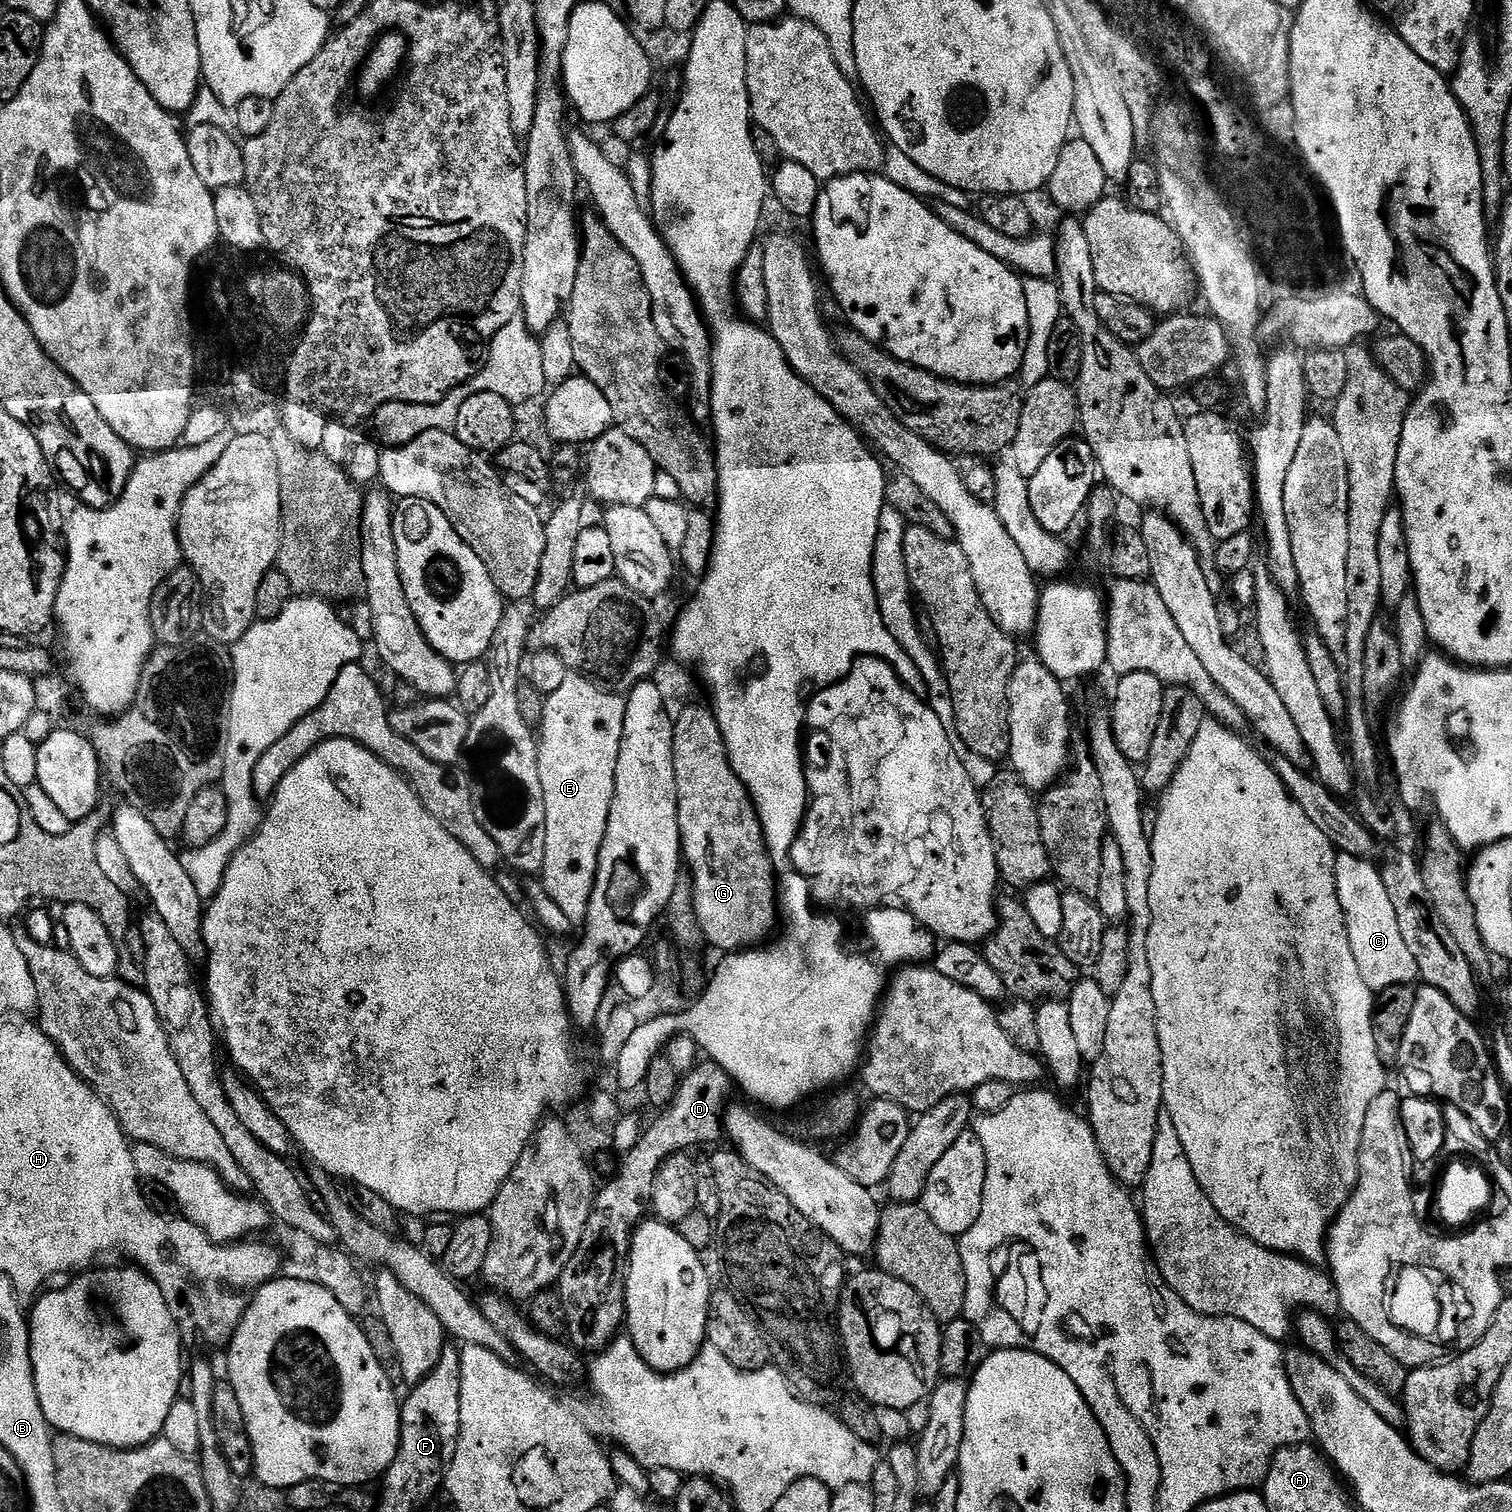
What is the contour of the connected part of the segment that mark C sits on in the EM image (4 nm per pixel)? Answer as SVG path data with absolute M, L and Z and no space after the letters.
M1337 855L1336 889L1346 918L1350 950L1354 950L1354 962L1358 962L1358 974L1373 993L1378 993L1390 986L1412 984L1420 971L1418 962L1414 962L1414 954L1410 954L1406 941L1402 939L1398 918L1390 903L1390 894L1386 894L1379 867L1370 863L1362 856Z

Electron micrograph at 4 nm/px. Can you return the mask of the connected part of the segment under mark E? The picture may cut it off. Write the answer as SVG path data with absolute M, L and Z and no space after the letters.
M569 671L568 677L562 681L561 688L554 690L554 694L543 697L542 703L544 703L544 713L540 716L540 732L538 728L538 778L542 778L542 794L546 798L546 858L544 859L542 881L550 898L558 904L559 909L572 920L573 925L580 926L588 919L590 898L598 870L598 858L610 818L610 806L614 802L614 778L616 777L618 754L622 746L622 726L626 722L626 699L623 695L600 688L593 680L587 680L578 672Z

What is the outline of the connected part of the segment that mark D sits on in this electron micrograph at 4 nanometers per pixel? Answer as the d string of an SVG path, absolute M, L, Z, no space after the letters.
M704 1058L681 1077L674 1098L659 1111L659 1116L643 1129L636 1146L621 1157L613 1176L597 1191L595 1204L612 1208L612 1214L628 1214L642 1220L649 1211L654 1178L666 1157L686 1151L691 1145L716 1144L724 1136L724 1114L729 1107L734 1085L732 1079L713 1060Z

